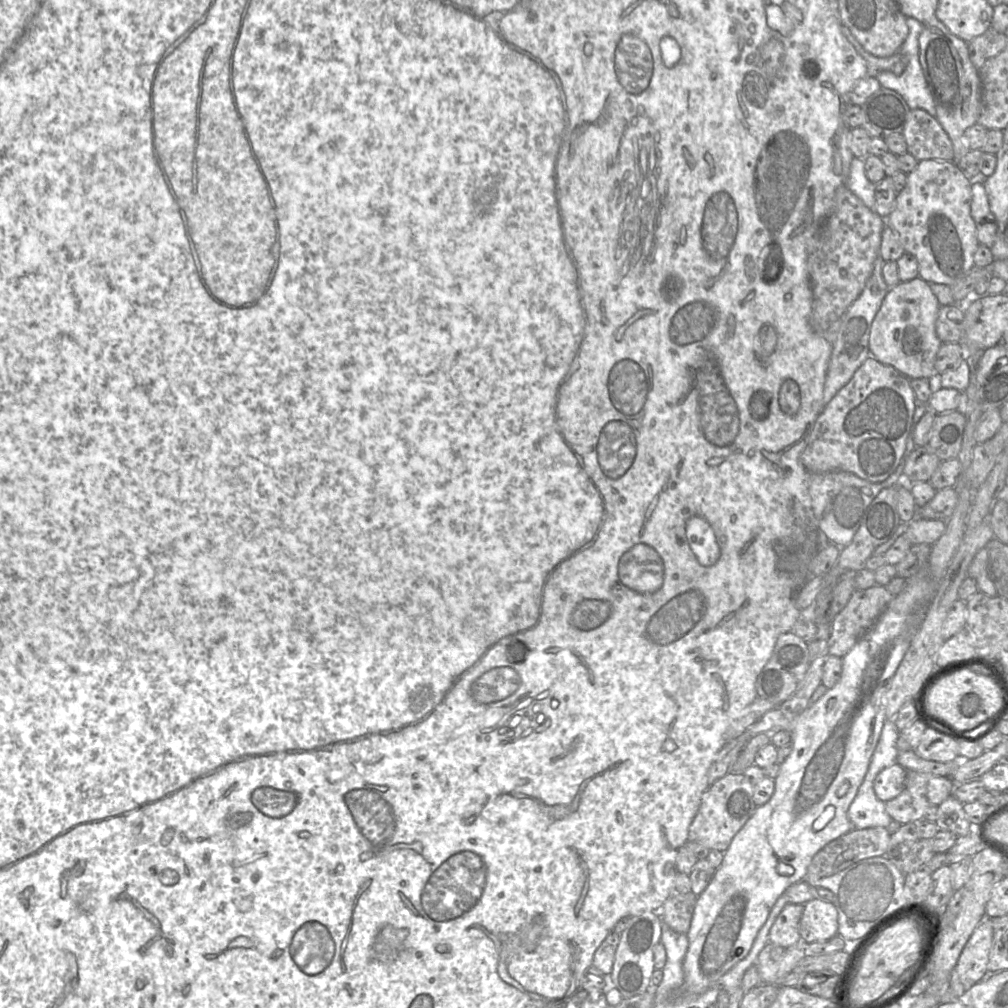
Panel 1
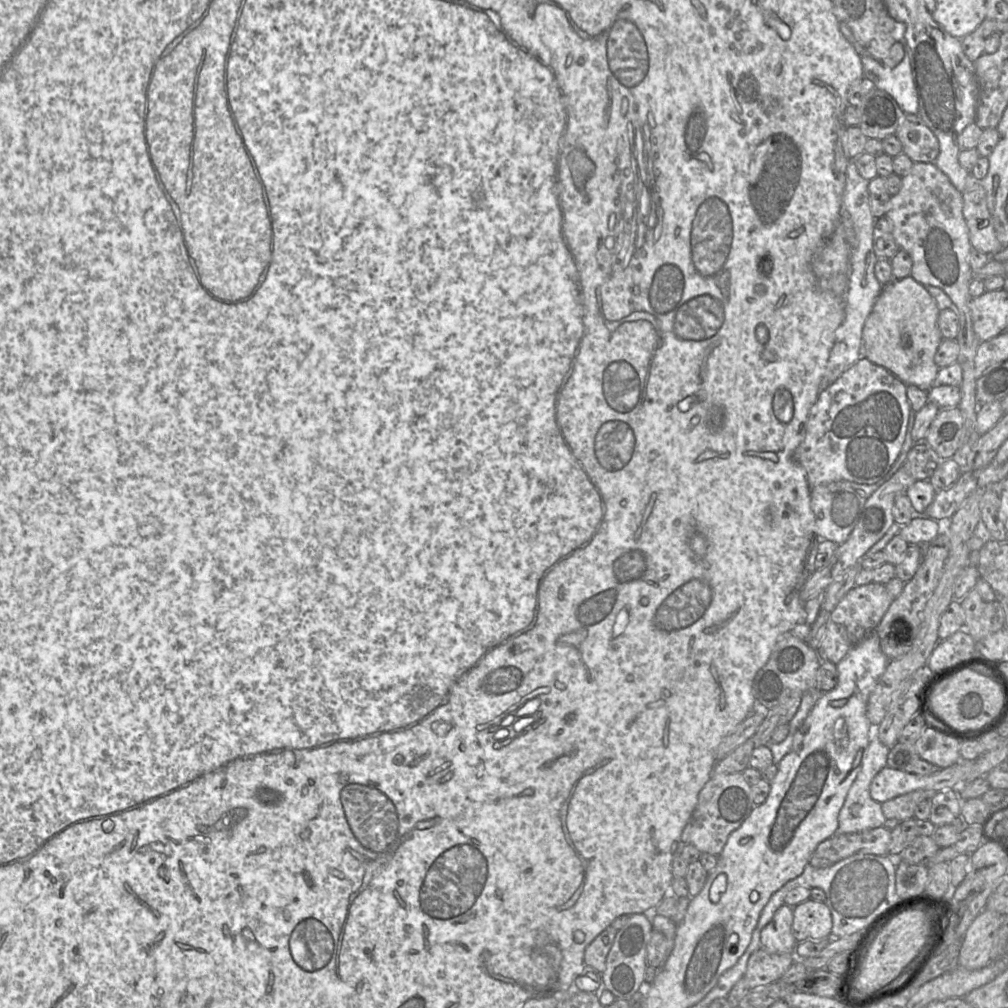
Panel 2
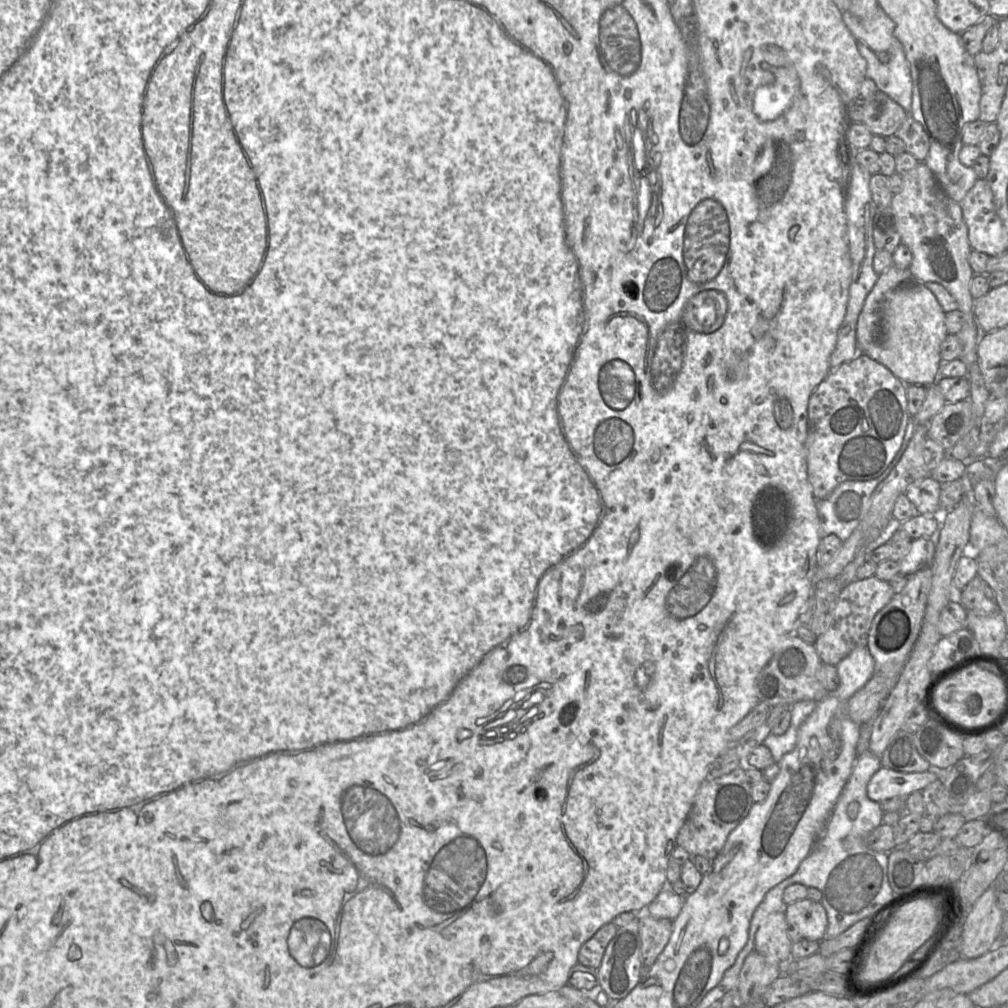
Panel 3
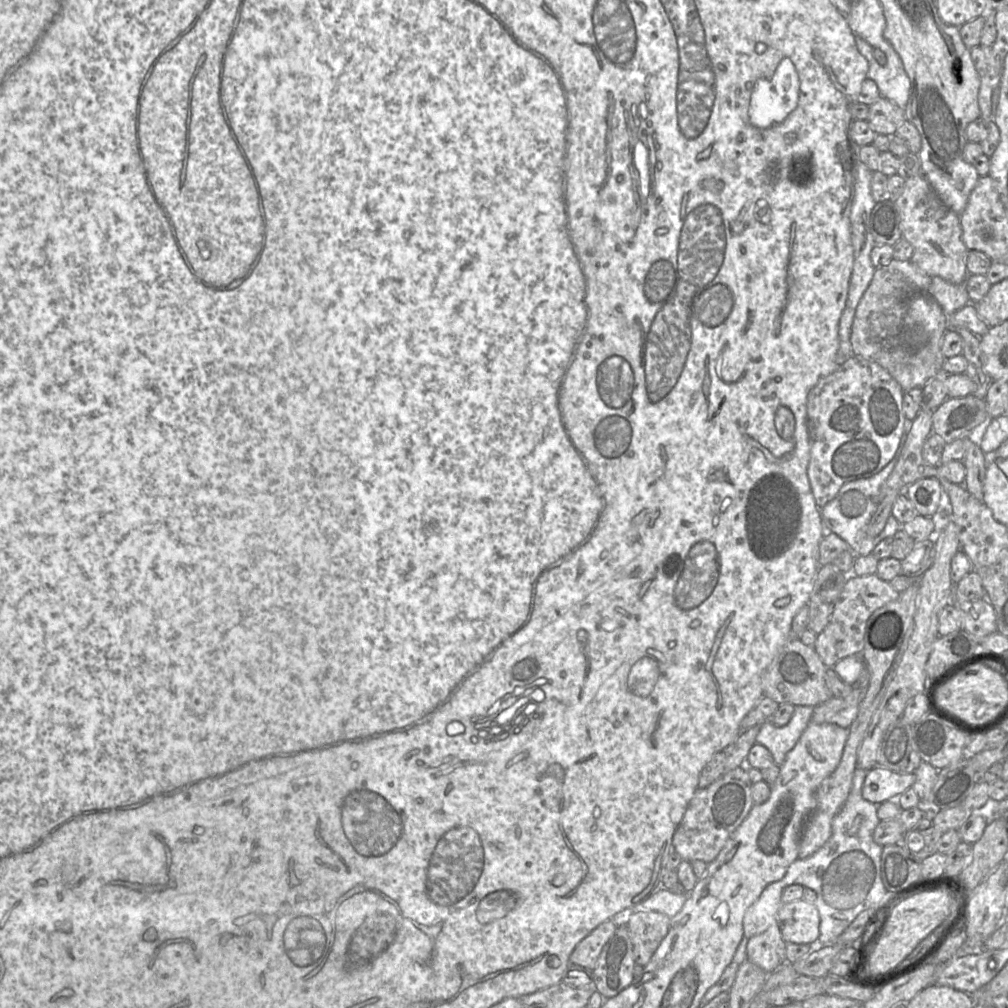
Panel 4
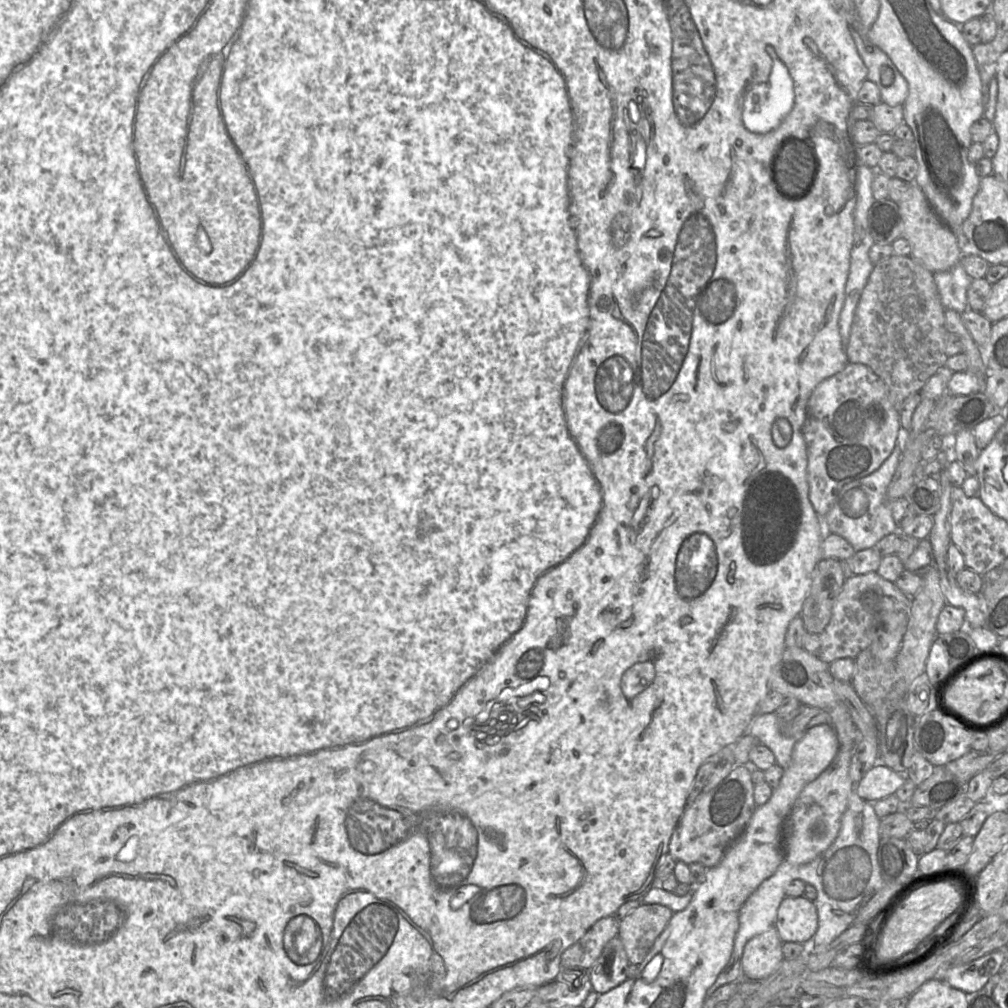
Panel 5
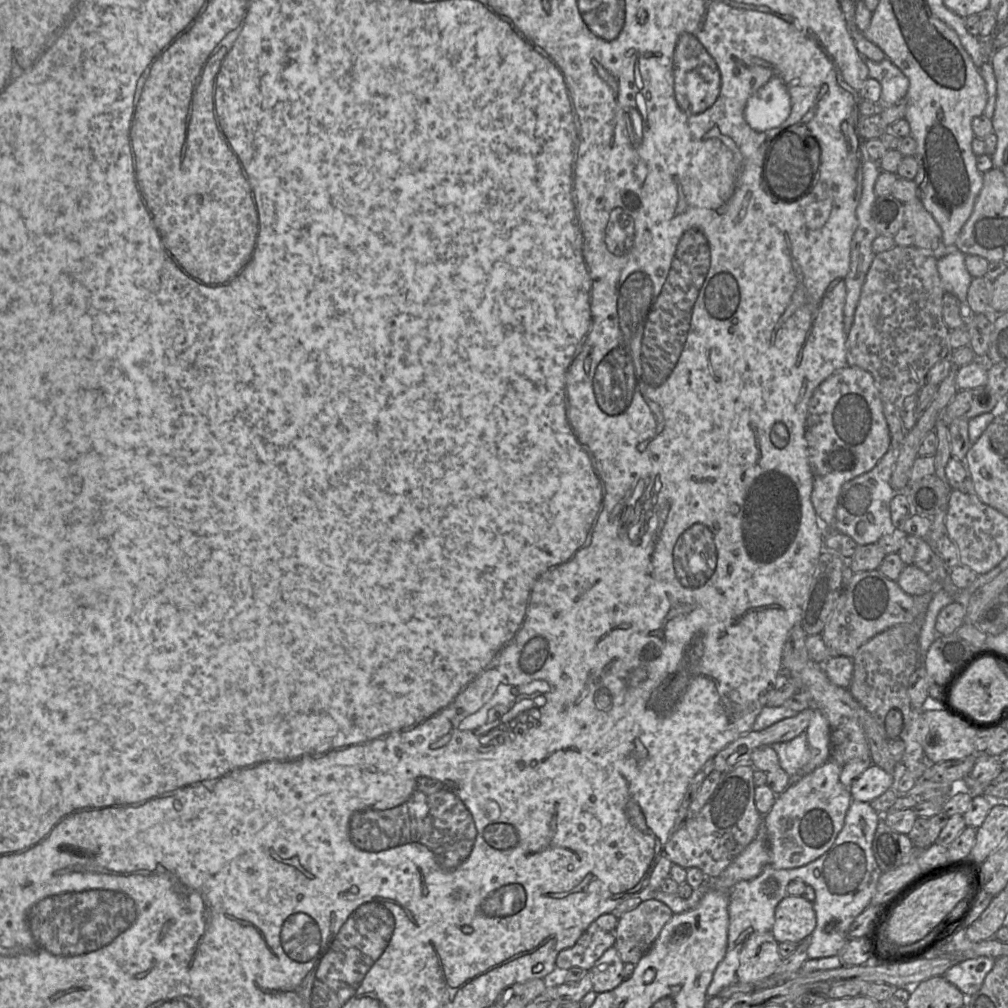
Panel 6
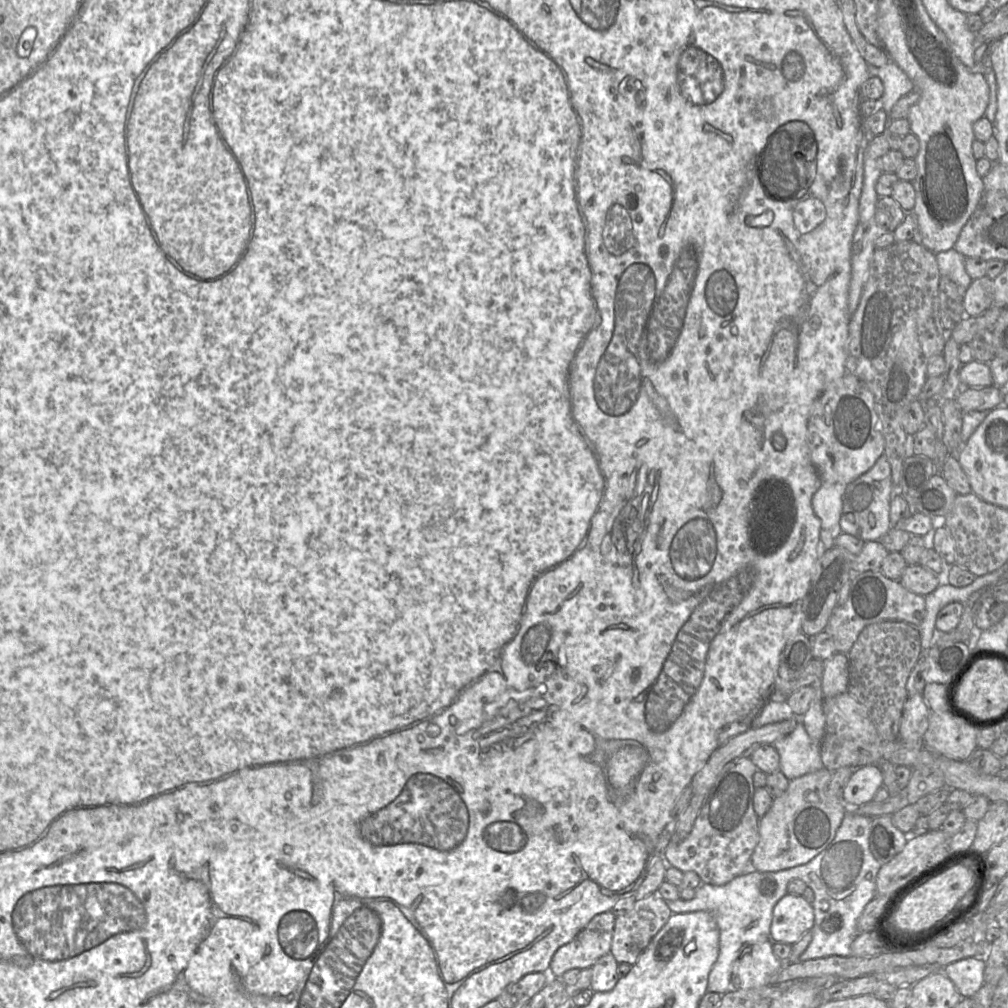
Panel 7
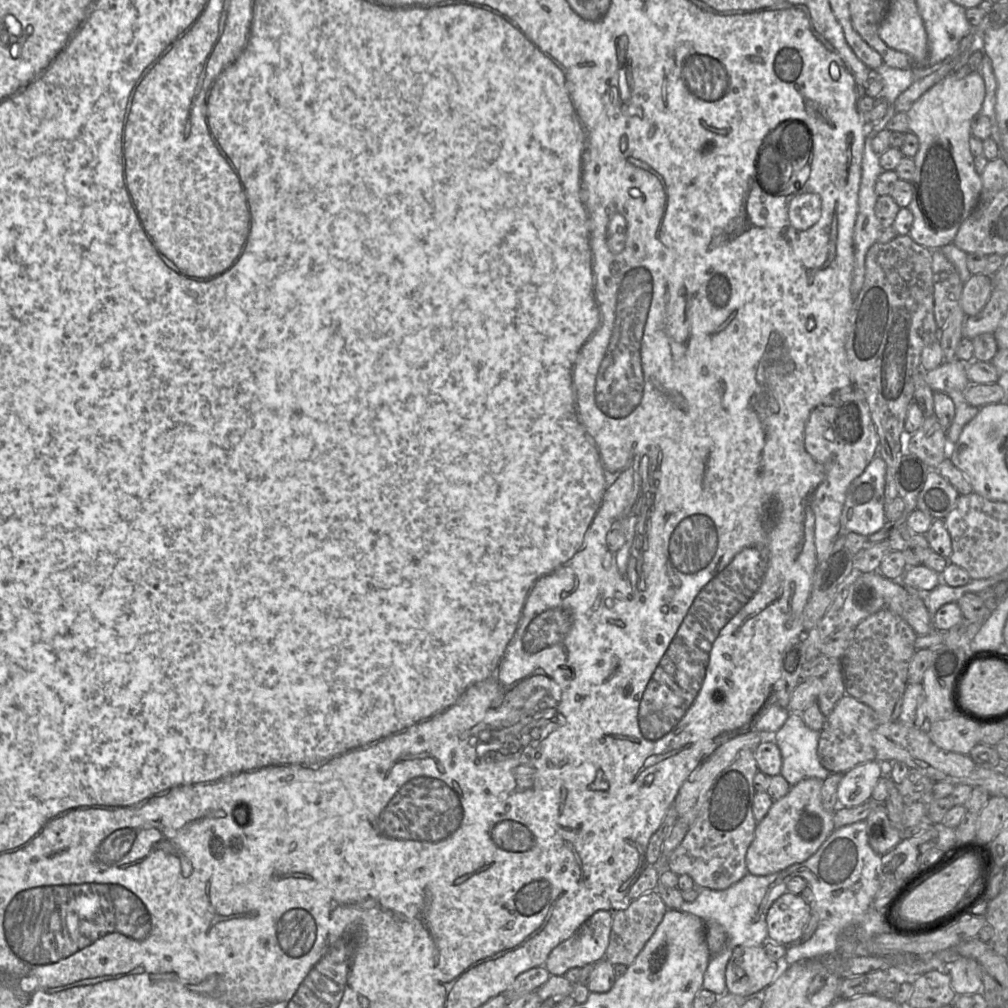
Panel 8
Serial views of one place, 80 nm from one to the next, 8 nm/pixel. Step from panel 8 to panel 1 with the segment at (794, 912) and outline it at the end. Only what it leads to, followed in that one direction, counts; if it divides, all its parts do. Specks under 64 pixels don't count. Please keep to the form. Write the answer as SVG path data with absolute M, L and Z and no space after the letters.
M814 898L803 907L799 922L802 944L826 941L838 935L838 912L833 903Z

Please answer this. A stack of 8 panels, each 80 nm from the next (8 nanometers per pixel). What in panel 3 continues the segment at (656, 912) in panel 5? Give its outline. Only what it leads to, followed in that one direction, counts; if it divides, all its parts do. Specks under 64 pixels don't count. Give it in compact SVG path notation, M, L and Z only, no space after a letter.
M637 914L641 938L640 958L642 965L651 967L664 950L673 931L673 921Z

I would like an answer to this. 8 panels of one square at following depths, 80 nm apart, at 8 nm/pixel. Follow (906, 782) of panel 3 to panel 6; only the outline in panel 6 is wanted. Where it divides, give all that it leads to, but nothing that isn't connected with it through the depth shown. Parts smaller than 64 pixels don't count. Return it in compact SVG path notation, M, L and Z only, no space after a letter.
M870 765L849 787L853 800L870 803L889 788L893 788L895 777L879 766Z

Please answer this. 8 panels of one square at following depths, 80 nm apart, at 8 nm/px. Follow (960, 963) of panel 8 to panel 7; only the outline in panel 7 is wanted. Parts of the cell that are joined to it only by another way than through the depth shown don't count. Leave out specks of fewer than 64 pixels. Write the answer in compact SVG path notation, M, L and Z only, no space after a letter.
M968 957L950 963L942 972L953 982L962 997L973 997L984 983L985 960Z

